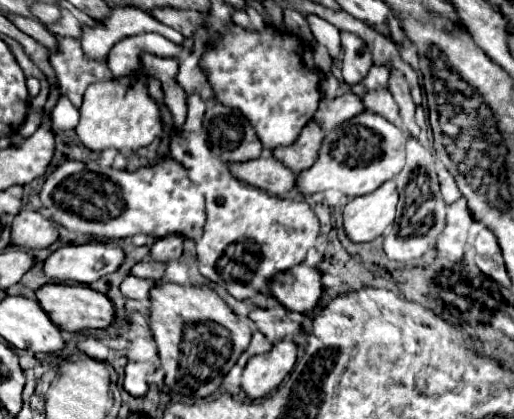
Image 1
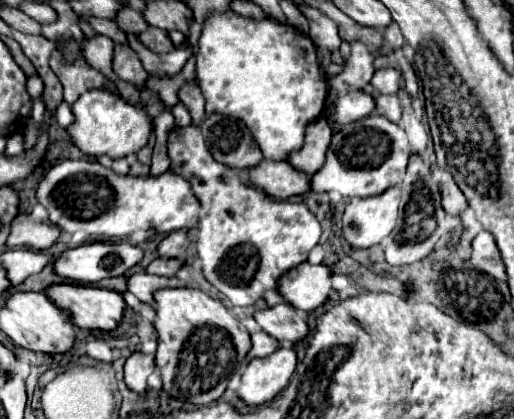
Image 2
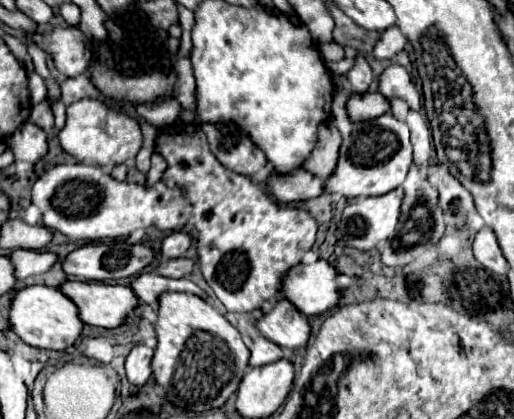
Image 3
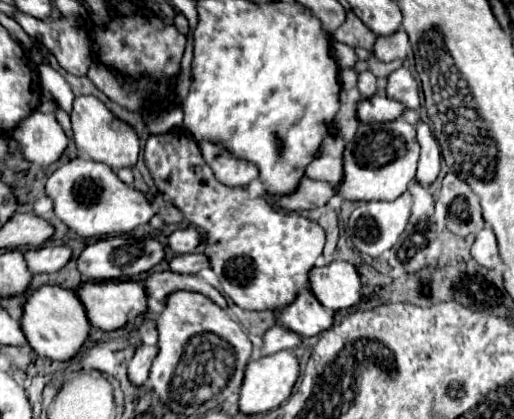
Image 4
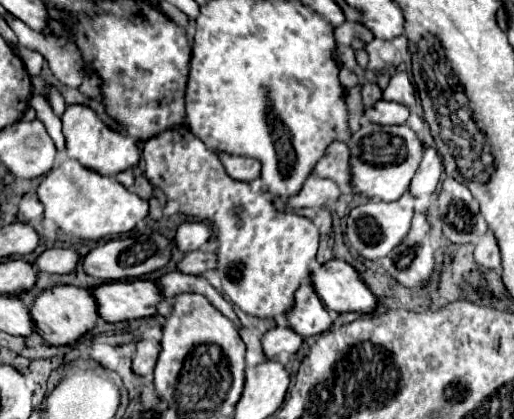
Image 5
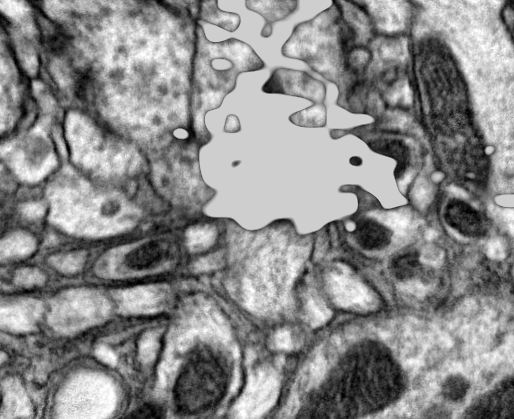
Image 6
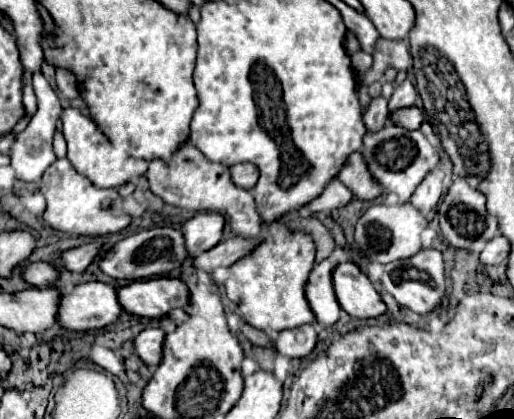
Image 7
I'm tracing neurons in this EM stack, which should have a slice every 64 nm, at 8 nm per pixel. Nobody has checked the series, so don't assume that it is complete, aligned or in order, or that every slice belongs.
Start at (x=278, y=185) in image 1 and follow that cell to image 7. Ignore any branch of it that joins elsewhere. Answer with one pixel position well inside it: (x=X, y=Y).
(x=336, y=196)

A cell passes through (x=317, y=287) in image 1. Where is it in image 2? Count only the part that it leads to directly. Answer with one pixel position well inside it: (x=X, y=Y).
(x=307, y=287)

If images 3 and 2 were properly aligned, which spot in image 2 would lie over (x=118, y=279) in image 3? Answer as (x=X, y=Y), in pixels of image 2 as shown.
(x=121, y=278)

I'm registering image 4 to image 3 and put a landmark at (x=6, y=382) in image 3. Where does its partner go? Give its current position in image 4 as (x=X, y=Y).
(x=9, y=399)

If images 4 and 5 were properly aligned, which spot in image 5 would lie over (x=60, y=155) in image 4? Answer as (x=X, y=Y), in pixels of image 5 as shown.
(x=48, y=160)

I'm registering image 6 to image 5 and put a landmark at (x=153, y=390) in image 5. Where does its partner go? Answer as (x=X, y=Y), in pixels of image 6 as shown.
(x=154, y=385)

